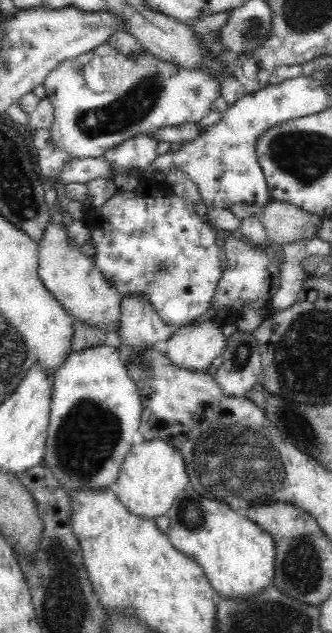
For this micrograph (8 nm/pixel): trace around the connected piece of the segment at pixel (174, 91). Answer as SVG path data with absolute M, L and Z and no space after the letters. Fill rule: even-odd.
M107 43L84 55L59 63L59 66L47 75L43 85L47 91L46 96L54 108L54 119L48 129L52 142L70 159L98 158L126 139L141 135L150 136L156 130L170 126L180 126L188 122L198 123L210 111L212 102L221 96L220 82L210 78L204 70L186 70L164 60L158 60L150 52L145 51L139 56L124 56L118 54ZM94 59L102 59L102 69L98 67L98 75L104 77L102 93L92 91L84 77L86 75L84 69L88 67L88 63L92 65Z

